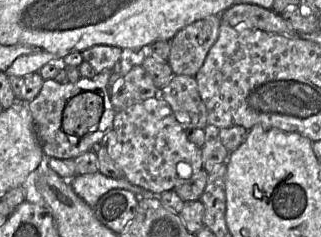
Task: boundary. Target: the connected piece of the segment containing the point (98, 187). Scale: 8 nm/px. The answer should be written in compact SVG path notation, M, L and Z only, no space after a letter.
M100 172L85 175L75 175L68 180L74 192L94 207L101 196L112 189L124 189L134 193L138 198L160 200L161 194L148 191L131 184L125 177L120 179L109 178Z

